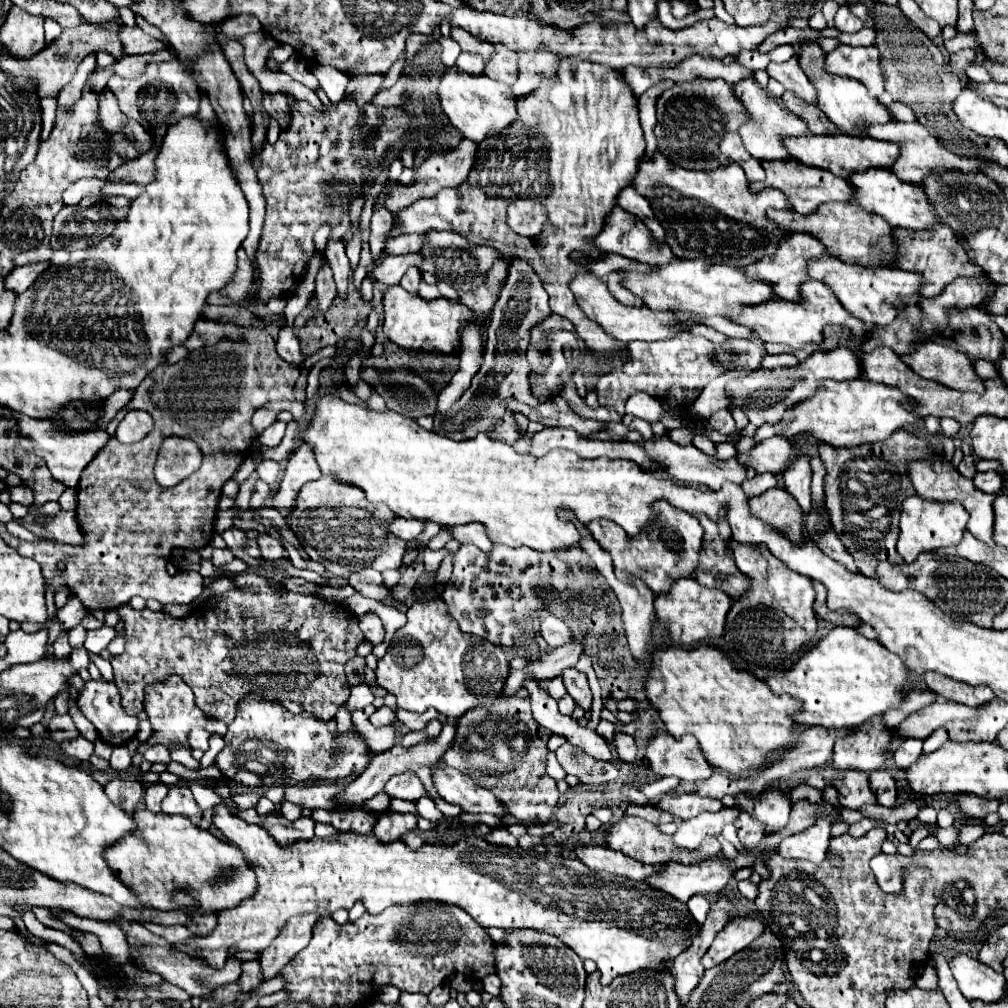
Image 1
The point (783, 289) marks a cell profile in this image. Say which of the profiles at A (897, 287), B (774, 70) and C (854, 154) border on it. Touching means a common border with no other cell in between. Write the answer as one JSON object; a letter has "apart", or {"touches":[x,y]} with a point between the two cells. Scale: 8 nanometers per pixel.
{"A":{"touches":[807,261]},"B":"apart","C":"apart"}

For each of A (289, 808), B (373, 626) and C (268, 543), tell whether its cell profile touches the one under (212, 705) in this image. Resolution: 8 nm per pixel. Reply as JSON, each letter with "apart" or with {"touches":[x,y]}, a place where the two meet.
{"A":"apart","B":{"touches":[360,629]},"C":"apart"}

